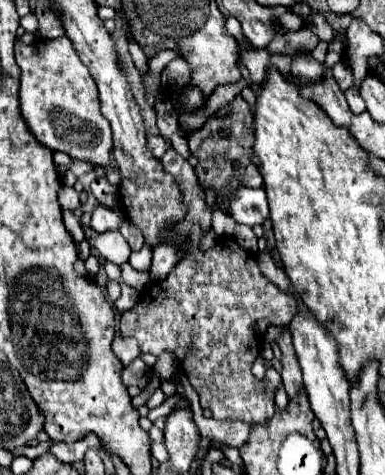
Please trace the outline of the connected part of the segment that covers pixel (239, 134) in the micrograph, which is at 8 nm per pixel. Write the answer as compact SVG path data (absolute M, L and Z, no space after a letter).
M237 95L235 101L231 103L231 113L227 117L211 115L201 129L187 133L189 151L197 157L195 173L203 187L209 187L215 193L219 193L231 179L239 179L241 185L245 185L245 187L261 187L263 185L257 167L251 163L251 151L253 151L251 123L253 123L251 107L241 95Z

